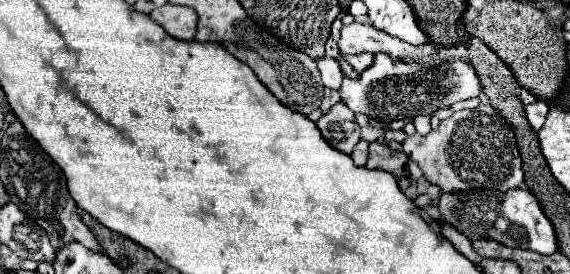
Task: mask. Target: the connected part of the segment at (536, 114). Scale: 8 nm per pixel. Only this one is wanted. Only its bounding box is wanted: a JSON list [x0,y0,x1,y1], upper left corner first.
[525,99,549,131]

